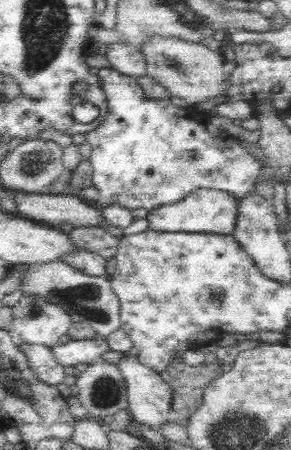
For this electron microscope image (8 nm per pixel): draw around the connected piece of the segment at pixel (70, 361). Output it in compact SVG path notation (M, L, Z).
M71 340L61 346L51 348L55 360L64 366L76 366L78 364L95 364L96 361L110 351L107 340Z

